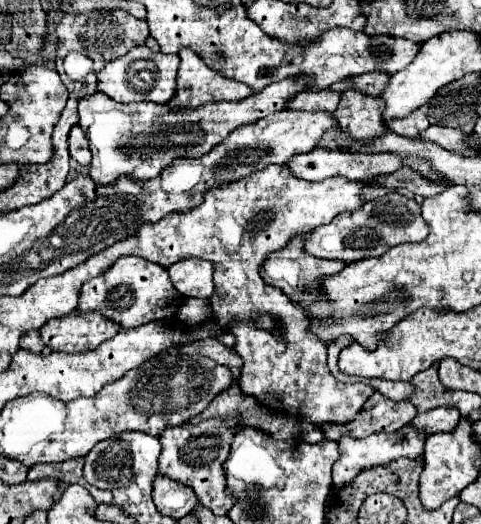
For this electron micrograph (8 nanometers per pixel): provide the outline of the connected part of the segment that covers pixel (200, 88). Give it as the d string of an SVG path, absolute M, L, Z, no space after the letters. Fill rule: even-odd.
M182 48L180 52L180 70L178 70L178 84L176 84L176 94L170 98L168 106L170 110L184 110L184 108L198 108L208 102L222 102L222 100L244 100L252 92L246 88L246 84L238 80L228 80L222 74L214 72L200 60L196 52L190 52L190 48Z

